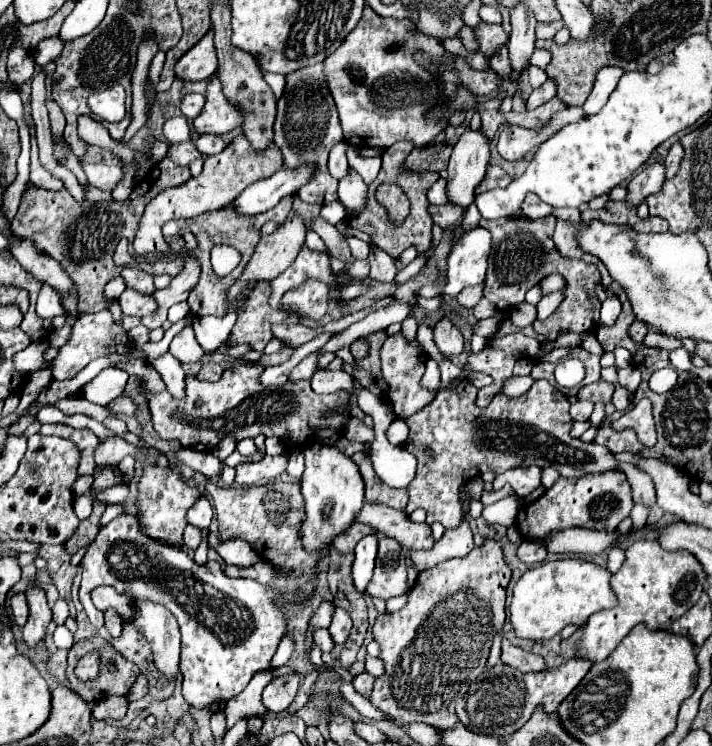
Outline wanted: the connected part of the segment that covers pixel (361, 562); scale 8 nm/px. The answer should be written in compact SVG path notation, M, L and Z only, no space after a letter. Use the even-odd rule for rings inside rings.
M373 532L373 534L367 534L355 548L353 582L355 582L357 590L361 590L361 592L365 592L365 586L369 584L369 580L373 576L377 544L379 544L379 536L377 536L377 532Z

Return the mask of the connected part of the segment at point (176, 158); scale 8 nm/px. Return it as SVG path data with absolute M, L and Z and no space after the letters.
M183 142L183 144L173 144L173 146L169 146L167 156L169 156L173 162L181 164L181 166L189 166L195 158L201 158L201 160L207 158L207 154L201 154L201 152L193 146L193 142Z

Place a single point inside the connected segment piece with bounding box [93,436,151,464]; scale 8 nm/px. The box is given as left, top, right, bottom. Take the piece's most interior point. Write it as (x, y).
(112, 450)

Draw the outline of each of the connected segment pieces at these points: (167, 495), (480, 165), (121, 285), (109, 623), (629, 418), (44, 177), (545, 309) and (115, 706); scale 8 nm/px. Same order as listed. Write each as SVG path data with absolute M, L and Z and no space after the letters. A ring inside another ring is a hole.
M157 465L145 466L143 476L139 480L139 496L137 496L139 516L141 516L145 534L165 540L167 544L183 546L183 528L187 526L185 516L197 498L199 498L199 490L189 486L175 468L163 470Z
M467 130L459 136L449 158L447 192L453 204L467 208L475 198L475 186L483 180L489 164L489 136L479 130Z
M118 276L117 278L111 280L105 286L104 294L108 298L119 298L119 296L123 293L125 288L126 288L125 281L121 276Z
M109 608L109 610L105 612L105 626L107 626L107 630L109 630L111 636L121 636L123 620L121 620L121 616L119 616L115 610Z
M643 398L639 404L635 404L631 410L627 410L621 418L613 422L615 430L623 428L635 428L639 440L645 446L655 444L655 420L653 420L653 406L649 398Z
M34 124L30 125L29 133L31 142L30 181L33 185L46 190L58 191L64 188L63 182L52 176L39 162L39 149Z
M561 288L561 290L557 290L557 292L551 292L551 294L543 296L541 302L537 304L537 318L539 318L539 320L545 320L549 314L553 314L555 308L563 302L563 298L565 298L565 288Z
M107 696L93 704L93 720L121 720L127 714L127 706L125 696Z

